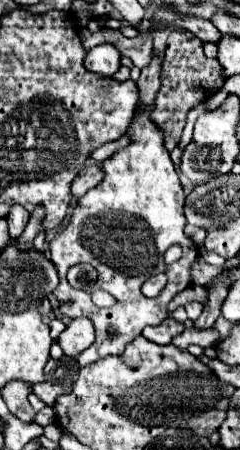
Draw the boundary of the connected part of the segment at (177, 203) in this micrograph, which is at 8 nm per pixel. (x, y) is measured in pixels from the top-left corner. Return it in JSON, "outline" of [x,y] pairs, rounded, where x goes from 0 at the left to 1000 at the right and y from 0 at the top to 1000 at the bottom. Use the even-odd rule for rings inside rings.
{"outline":[[[642,229],[600,233],[592,247],[558,256],[525,291],[542,318],[425,358],[425,407],[325,442],[275,509],[208,536],[208,576],[225,580],[250,620],[225,647],[250,669],[250,691],[300,704],[367,704],[400,731],[400,758],[383,771],[325,789],[333,816],[450,789],[508,789],[525,762],[575,749],[608,722],[658,722],[692,709],[700,669],[800,629],[792,589],[825,571],[825,553],[767,522],[767,424],[742,380],[708,353],[708,336],[683,327],[675,291],[625,273],[633,242]],[[717,544],[758,549],[758,571],[717,589],[683,589],[683,562]],[[325,584],[375,584],[400,593],[400,638],[475,656],[492,669],[483,678],[417,687],[383,673],[375,651],[325,647],[283,629],[279,602]],[[658,607],[708,611],[700,629],[658,660],[617,664],[583,638],[608,620]],[[458,727],[483,736],[458,740]]]}

